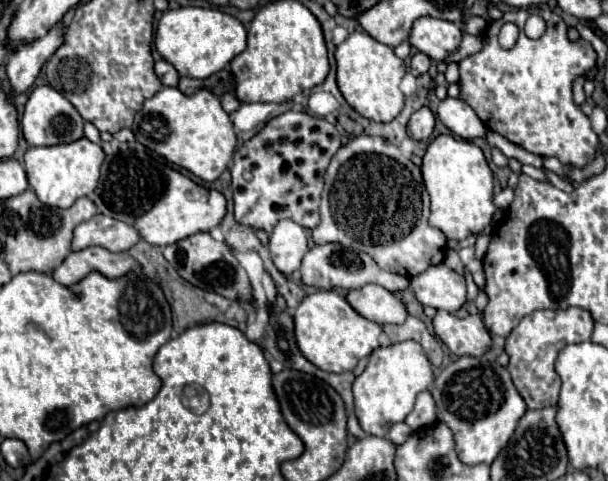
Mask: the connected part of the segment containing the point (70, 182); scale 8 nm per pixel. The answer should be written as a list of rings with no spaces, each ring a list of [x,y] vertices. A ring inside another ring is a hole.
[[[81,138],[71,144],[59,146],[31,146],[25,152],[25,174],[31,190],[37,194],[41,202],[53,208],[69,208],[77,198],[89,196],[99,182],[99,168],[103,164],[105,152],[99,144],[93,144],[87,138]]]

